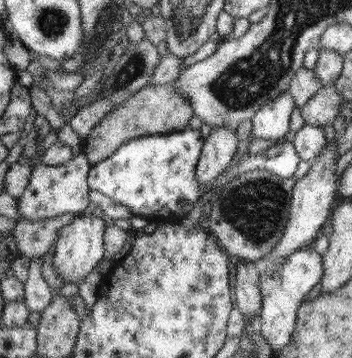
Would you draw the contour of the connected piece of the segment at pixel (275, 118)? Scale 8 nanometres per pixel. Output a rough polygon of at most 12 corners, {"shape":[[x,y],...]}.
{"shape":[[281,92],[251,118],[252,136],[279,143],[296,107]]}

